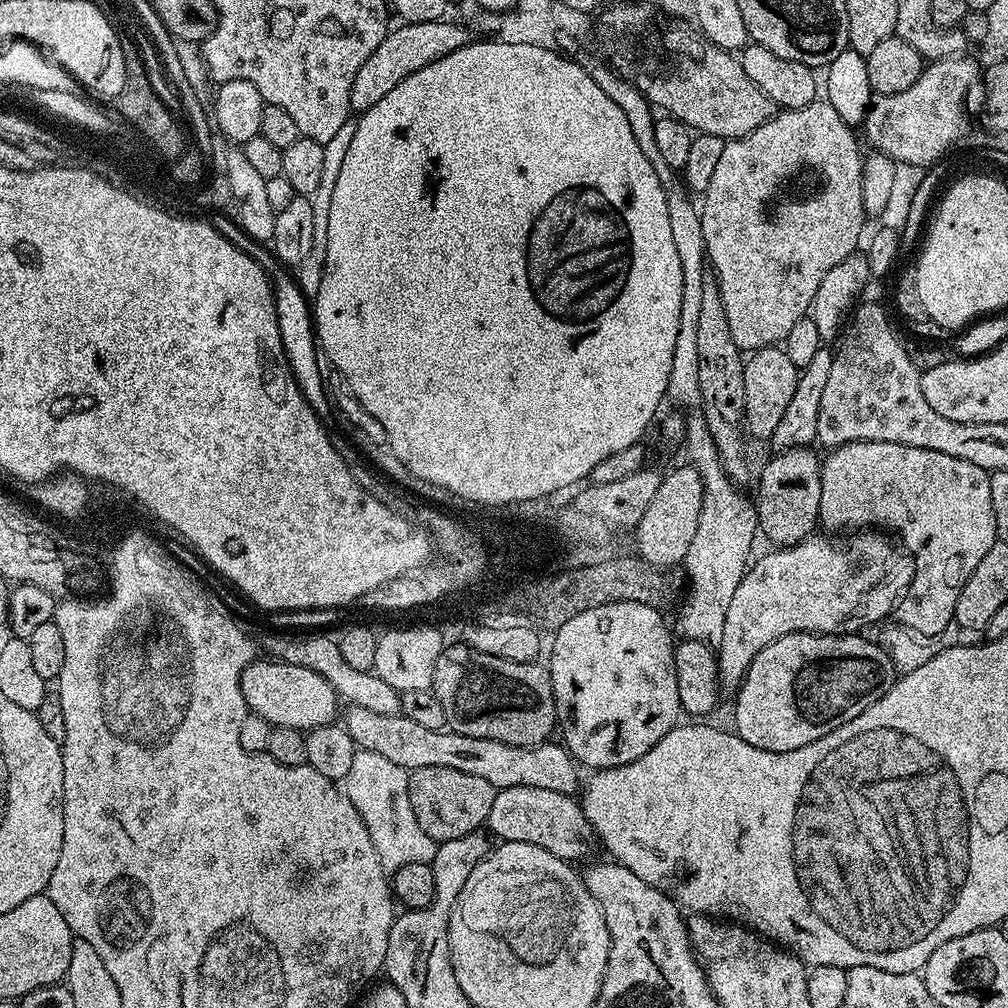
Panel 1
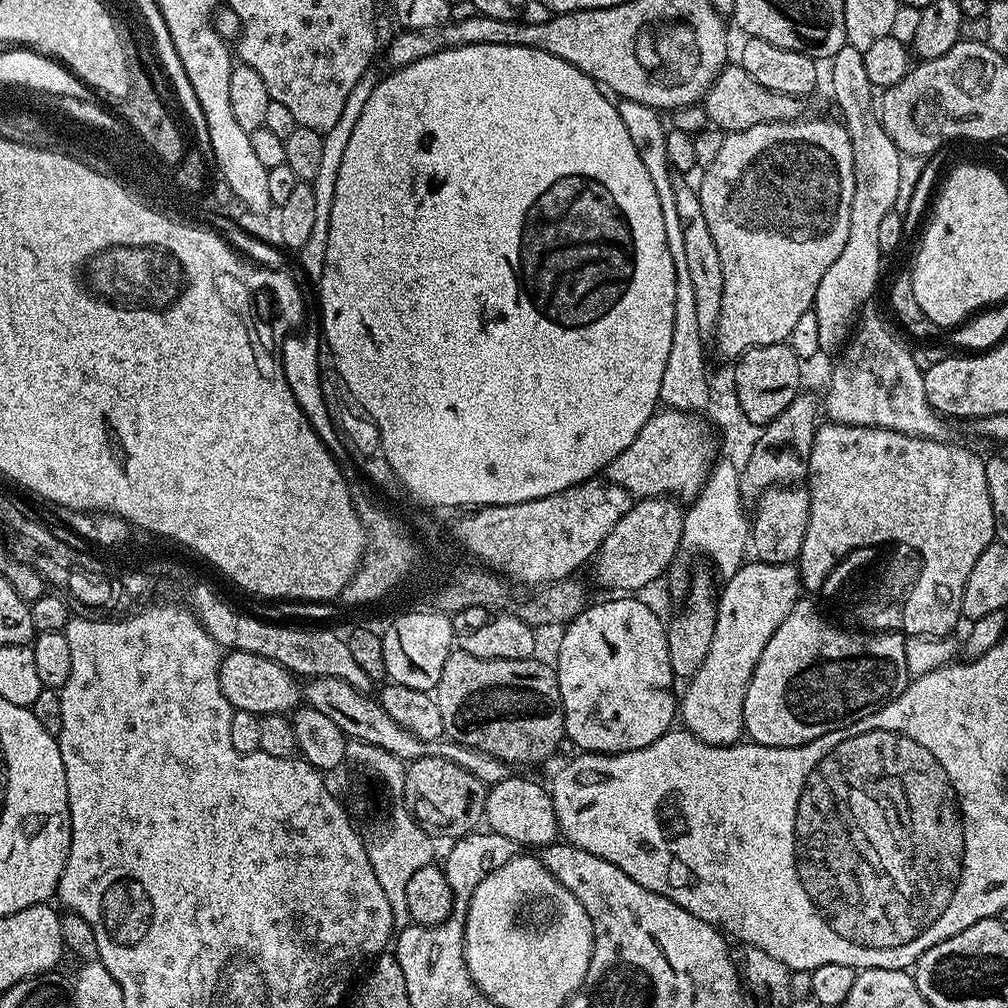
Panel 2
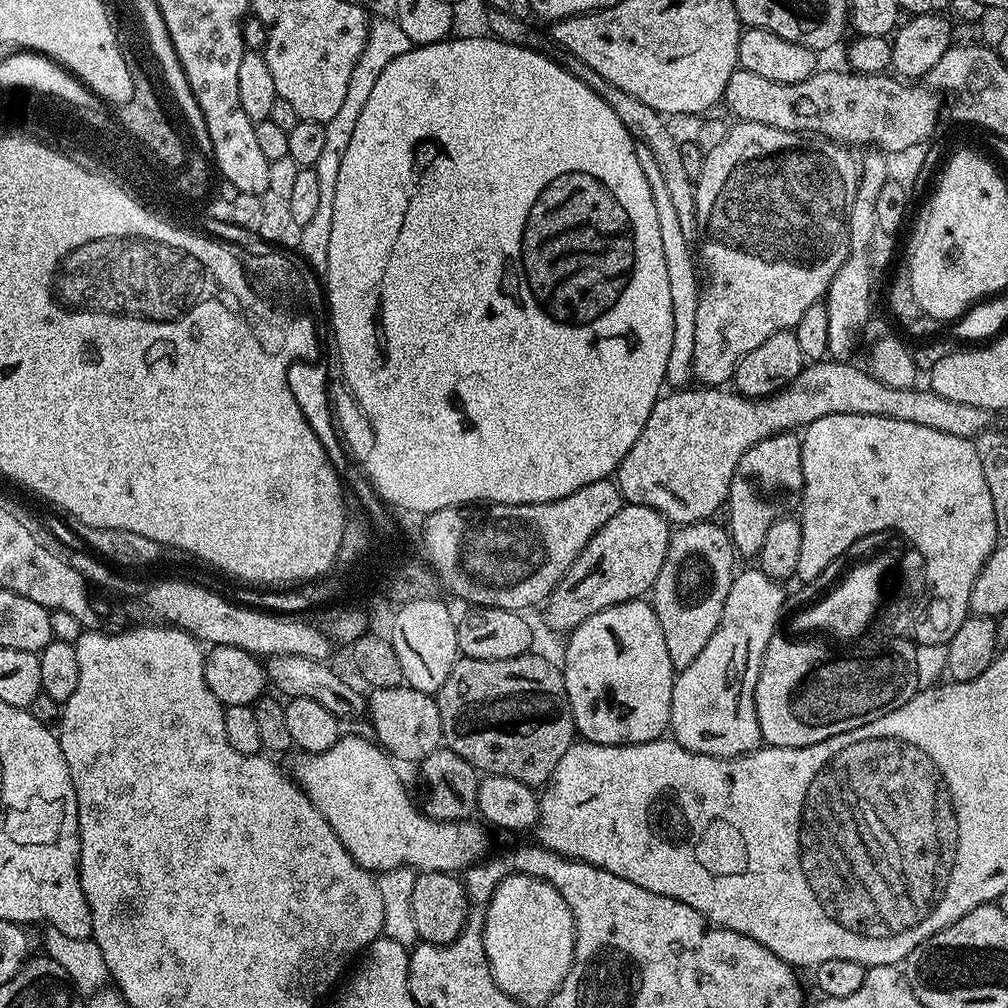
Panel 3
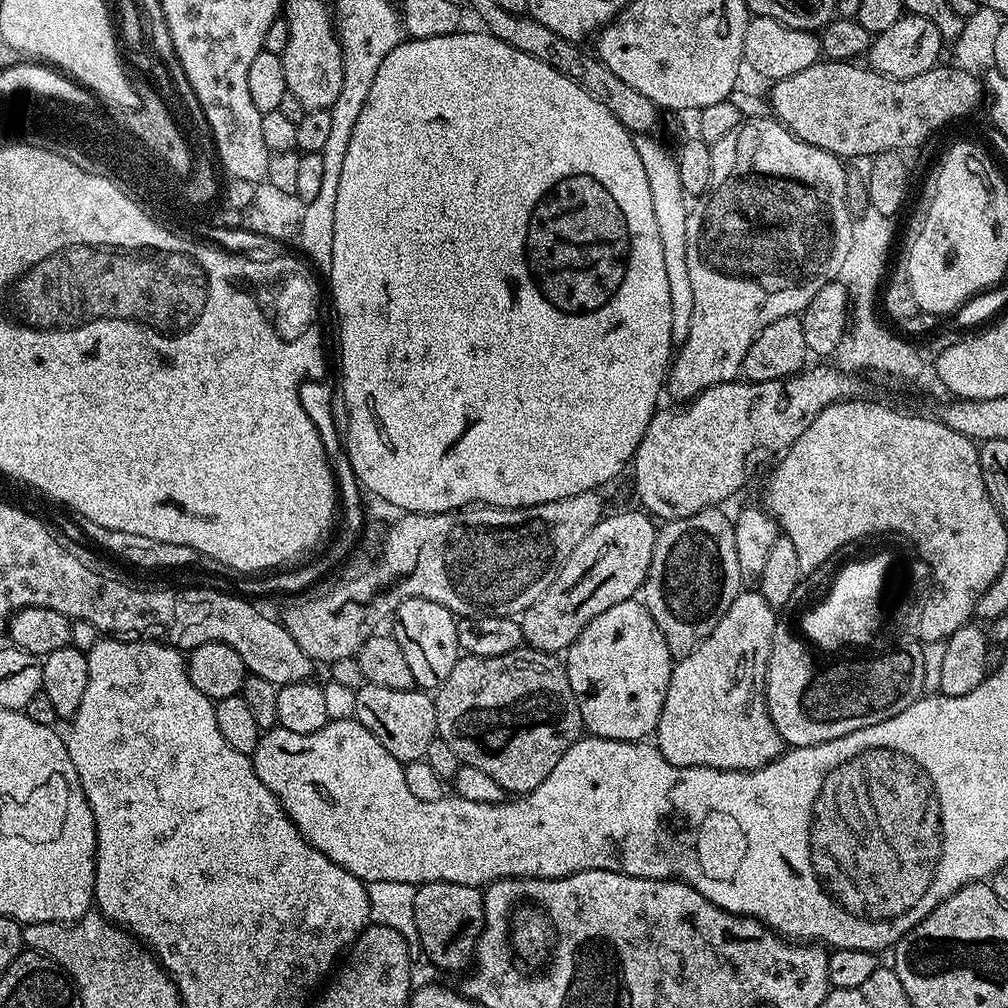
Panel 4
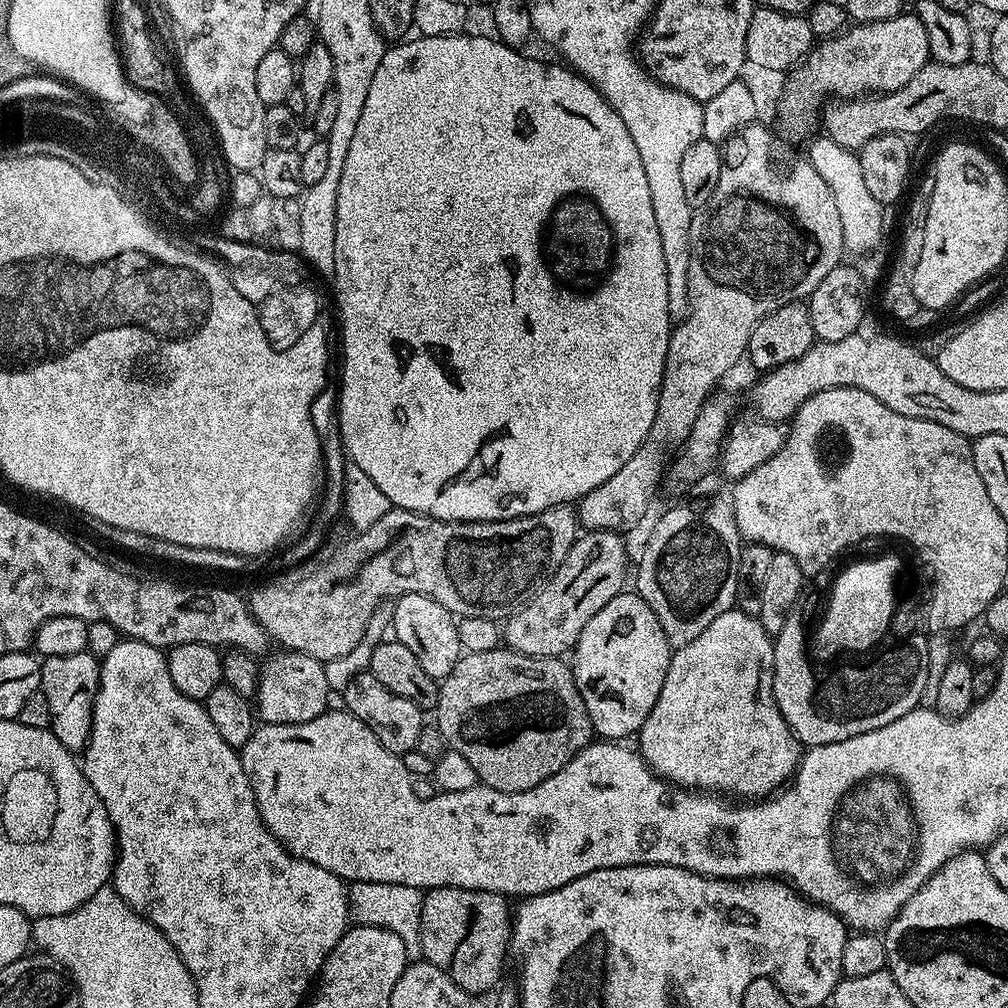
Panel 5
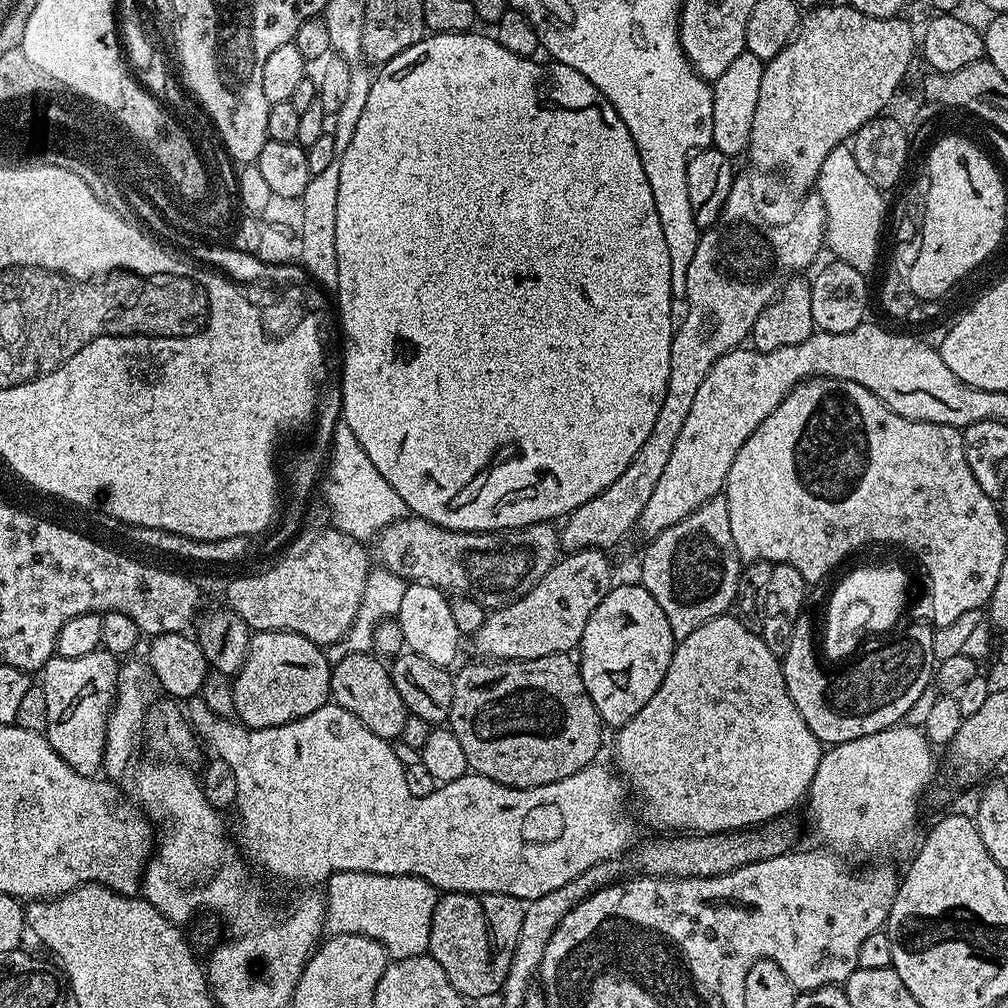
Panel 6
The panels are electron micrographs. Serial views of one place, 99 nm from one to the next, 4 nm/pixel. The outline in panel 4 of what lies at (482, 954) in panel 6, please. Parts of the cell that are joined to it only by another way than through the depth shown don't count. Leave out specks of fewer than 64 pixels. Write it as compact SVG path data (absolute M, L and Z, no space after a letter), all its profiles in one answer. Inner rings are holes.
M454 882L419 885L414 894L414 926L418 926L418 947L428 955L430 963L448 972L463 973L473 963L480 931L484 929L484 893L480 888Z

